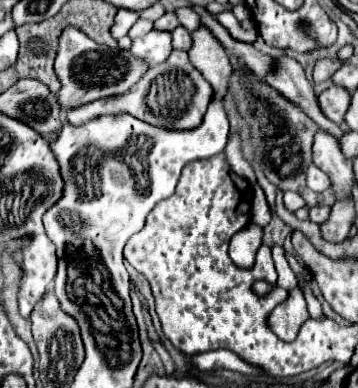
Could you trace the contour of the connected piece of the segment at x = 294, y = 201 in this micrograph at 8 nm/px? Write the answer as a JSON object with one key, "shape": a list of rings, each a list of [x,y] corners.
{"shape":[[[290,190],[284,192],[284,204],[286,204],[288,210],[298,210],[298,208],[306,206],[304,200],[302,200],[302,196],[298,192],[290,192]]]}

